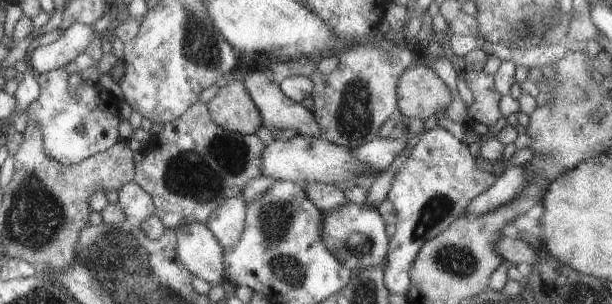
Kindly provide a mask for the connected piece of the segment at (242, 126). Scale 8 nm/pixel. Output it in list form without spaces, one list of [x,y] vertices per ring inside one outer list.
[[[242,81],[220,88],[209,101],[209,111],[217,125],[241,135],[255,134],[263,126],[261,111]]]

